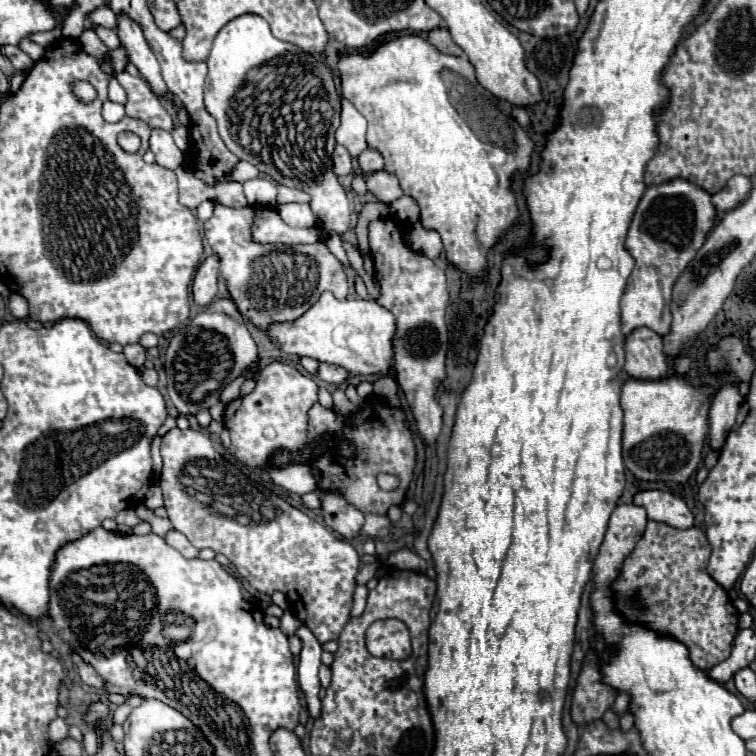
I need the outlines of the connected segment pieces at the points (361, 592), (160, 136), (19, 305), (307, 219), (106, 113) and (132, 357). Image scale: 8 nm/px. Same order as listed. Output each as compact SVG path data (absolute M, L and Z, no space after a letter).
M357 586L355 590L355 600L353 600L353 610L351 616L361 616L365 610L365 602L367 602L367 586Z
M153 128L149 144L151 144L151 152L155 154L155 160L159 166L175 170L183 164L183 152L175 146L171 132L161 130L161 128Z
M11 294L11 298L9 298L9 310L11 310L11 314L15 316L15 318L27 318L27 314L29 314L29 306L27 306L27 300L23 300L23 296L19 296L19 294Z
M281 204L277 212L285 224L291 224L297 228L309 228L311 224L315 224L315 216L309 204Z
M105 102L103 104L103 118L107 122L119 122L125 116L125 106L123 104L115 104L115 102Z
M129 344L129 346L125 346L123 354L129 360L129 364L135 366L135 368L141 368L143 362L145 362L145 348L141 344Z

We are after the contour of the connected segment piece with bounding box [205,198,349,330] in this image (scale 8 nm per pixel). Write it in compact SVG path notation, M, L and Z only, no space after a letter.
M213 198L213 202L215 202L215 212L205 222L205 238L207 238L209 246L213 248L213 252L221 260L221 276L225 278L227 290L231 294L231 300L237 304L239 312L243 316L247 316L257 328L265 330L271 322L297 320L307 308L311 308L311 304L317 302L317 298L325 290L331 290L337 300L343 300L347 296L347 292L349 292L347 274L345 274L341 262L329 252L325 242L319 242L319 244L297 244L297 246L289 246L289 244L259 244L259 242L255 242L251 238L251 226L255 222L255 208L253 206L227 208L227 206L219 204L217 198Z

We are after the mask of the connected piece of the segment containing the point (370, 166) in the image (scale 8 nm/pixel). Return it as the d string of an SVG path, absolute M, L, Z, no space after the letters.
M365 148L359 154L357 162L359 162L359 168L361 168L363 174L373 174L373 172L377 172L377 170L383 168L383 160L381 160L379 152L375 152L373 148Z

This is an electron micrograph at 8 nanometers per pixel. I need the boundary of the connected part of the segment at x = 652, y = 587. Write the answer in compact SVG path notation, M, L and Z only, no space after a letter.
M649 522L611 584L615 612L627 624L641 624L685 644L693 666L707 670L729 658L737 634L737 610L723 586L707 574L711 544L699 526L679 530Z

